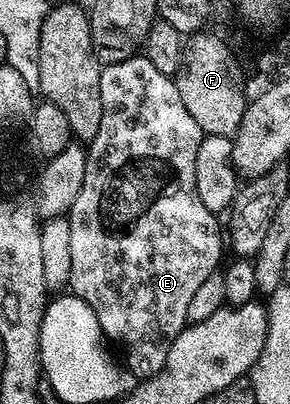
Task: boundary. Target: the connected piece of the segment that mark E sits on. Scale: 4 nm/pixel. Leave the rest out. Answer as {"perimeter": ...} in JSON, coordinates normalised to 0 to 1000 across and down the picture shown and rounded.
{"perimeter":[[[476,134],[438,144],[424,153],[397,153],[352,166],[348,191],[341,193],[341,243],[355,243],[355,295],[341,302],[341,332],[328,332],[321,347],[303,349],[293,389],[300,391],[300,431],[286,431],[286,463],[272,468],[272,490],[259,490],[259,500],[234,520],[238,557],[245,559],[245,688],[234,710],[245,715],[248,730],[266,733],[286,748],[300,748],[300,757],[314,757],[314,767],[328,767],[328,787],[341,797],[348,819],[366,844],[393,842],[417,859],[417,871],[431,879],[424,889],[428,908],[472,928],[476,943],[517,941],[534,926],[548,926],[548,916],[562,916],[562,906],[576,896],[576,866],[590,866],[590,847],[603,847],[603,837],[634,814],[652,780],[645,777],[645,757],[659,748],[659,738],[672,728],[672,718],[686,718],[686,708],[700,708],[700,696],[714,691],[731,673],[752,671],[748,651],[762,644],[762,584],[769,594],[769,564],[748,557],[752,537],[728,520],[714,520],[714,510],[700,510],[700,500],[686,500],[686,480],[672,470],[672,391],[686,381],[686,361],[693,359],[697,322],[686,302],[672,302],[672,292],[659,292],[659,280],[645,272],[645,262],[631,262],[631,243],[617,243],[617,223],[610,220],[610,200],[576,183],[548,183],[548,173],[534,173],[534,163],[521,163],[521,153],[493,134]]]}

